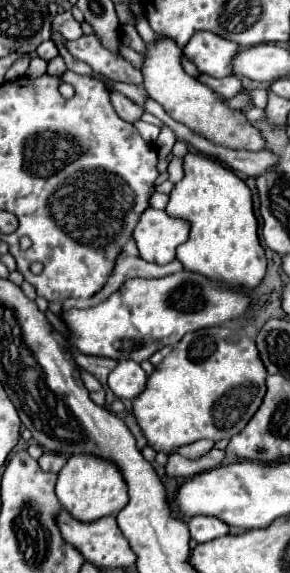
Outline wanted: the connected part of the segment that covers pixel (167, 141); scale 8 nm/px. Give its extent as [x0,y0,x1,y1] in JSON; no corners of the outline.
[155,126,177,158]

